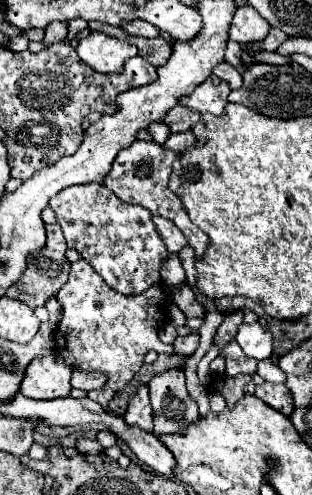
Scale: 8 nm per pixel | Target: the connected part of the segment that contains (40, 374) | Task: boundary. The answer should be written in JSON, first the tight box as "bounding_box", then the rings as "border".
{"bounding_box":[19,354,73,400],"border":[[[49,354],[49,356],[35,358],[27,366],[19,392],[35,400],[53,400],[53,398],[69,396],[71,374],[73,368],[67,368],[61,356]]]}

